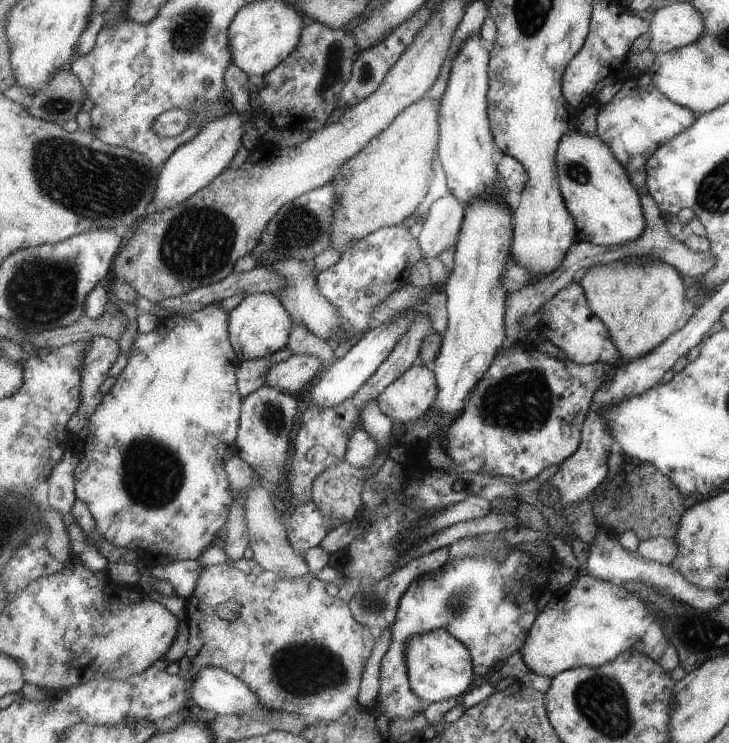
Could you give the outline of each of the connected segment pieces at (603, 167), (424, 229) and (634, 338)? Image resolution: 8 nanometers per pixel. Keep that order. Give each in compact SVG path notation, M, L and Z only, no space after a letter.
M579 130L569 132L561 140L557 152L557 169L561 193L569 213L576 221L580 241L616 247L643 238L649 224L643 217L645 212L639 200L639 193L609 144L599 140L596 135L587 136Z
M455 196L437 200L437 202L431 204L429 212L425 216L425 221L421 226L421 231L417 236L421 251L425 257L438 258L447 248L452 248L458 244L460 233L465 222L465 212L467 212L467 205L463 204Z
M622 259L610 264L591 266L584 275L581 275L578 284L583 286L593 314L605 322L612 342L621 352L620 364L623 365L631 364L633 360L641 360L643 356L649 356L651 352L655 352L669 339L669 336L680 332L681 328L692 320L699 307L697 300L687 299L685 289L688 284L682 275L661 259L647 262L647 264L637 264L637 262Z

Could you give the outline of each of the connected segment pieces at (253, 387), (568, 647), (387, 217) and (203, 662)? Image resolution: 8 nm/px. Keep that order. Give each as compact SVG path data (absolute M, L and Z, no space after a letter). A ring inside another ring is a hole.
M283 348L281 352L277 352L270 358L266 357L242 362L239 368L239 374L237 374L241 398L247 398L247 396L251 396L253 392L257 392L259 388L266 385L268 386L267 374L269 374L269 370L271 370L277 362L284 362L287 358L291 358L292 354L291 348Z
M582 573L568 587L561 588L558 592L548 594L547 603L537 616L536 624L529 632L528 640L525 642L523 659L529 666L529 671L549 677L560 676L561 672L568 669L599 668L605 666L625 652L643 652L651 656L657 664L671 672L679 665L679 653L676 646L665 636L665 628L661 626L661 620L651 614L645 605L650 603L639 600L635 592L629 592L624 586L613 584L612 581L603 581L593 576Z
M443 95L438 99L426 96L420 102L409 106L397 116L389 128L381 132L380 136L375 136L357 156L353 156L353 159L339 170L336 179L332 181L337 188L340 203L335 204L331 247L345 253L353 244L364 240L365 236L387 226L402 224L403 220L415 215L419 204L429 192L429 184L433 180L433 160L435 156L439 156L441 102Z
M225 563L212 565L211 567L205 567L201 572L197 588L195 588L195 594L189 600L185 601L185 611L187 614L188 630L190 632L188 651L186 652L186 656L190 660L190 667L187 671L190 678L194 679L205 668L223 668L232 673L233 676L239 677L249 688L253 688L253 692L257 692L257 696L260 697L261 704L265 704L265 708L277 708L277 710L283 710L285 713L294 713L308 720L339 720L341 716L345 715L345 712L349 711L349 708L353 707L353 704L357 703L357 696L361 692L361 682L363 682L363 672L365 672L369 656L373 654L373 648L375 648L377 640L375 640L375 634L353 616L350 604L341 602L336 596L329 596L327 583L319 580L315 574L309 572L305 576L289 577L264 570L255 575L253 573L245 574L239 568L235 568L232 565L227 566ZM233 600L241 604L241 612L233 620L225 620L217 612L219 612L219 608L225 602Z

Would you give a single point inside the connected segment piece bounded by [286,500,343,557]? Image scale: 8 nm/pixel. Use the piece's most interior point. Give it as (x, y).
(308, 526)

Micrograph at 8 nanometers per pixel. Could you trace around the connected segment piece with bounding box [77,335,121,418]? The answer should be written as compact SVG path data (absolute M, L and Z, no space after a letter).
M98 335L89 344L89 352L85 356L82 381L82 400L77 414L91 418L104 400L101 386L109 377L111 366L119 360L121 348L113 338Z

